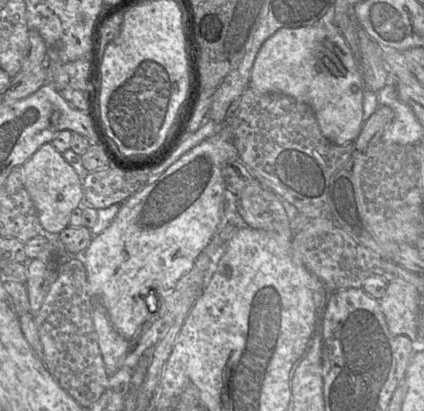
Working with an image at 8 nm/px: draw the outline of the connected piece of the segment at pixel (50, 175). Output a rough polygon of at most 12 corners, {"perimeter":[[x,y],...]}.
{"perimeter":[[51,143],[22,165],[50,236],[84,205],[82,180]]}

